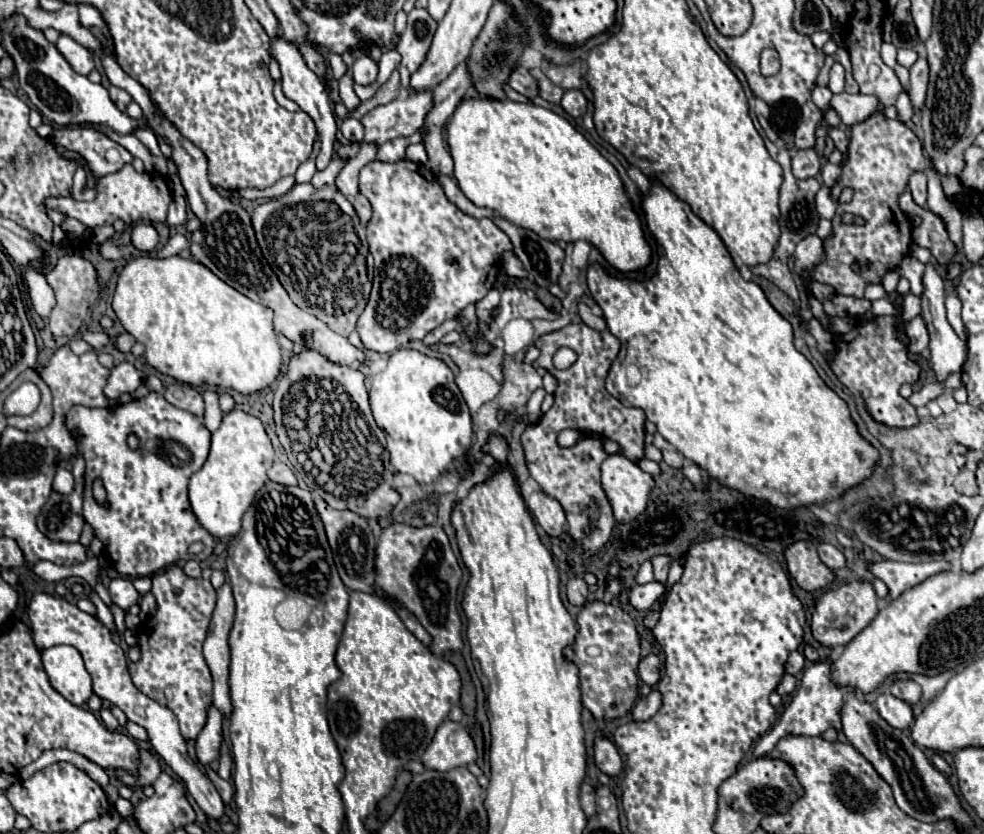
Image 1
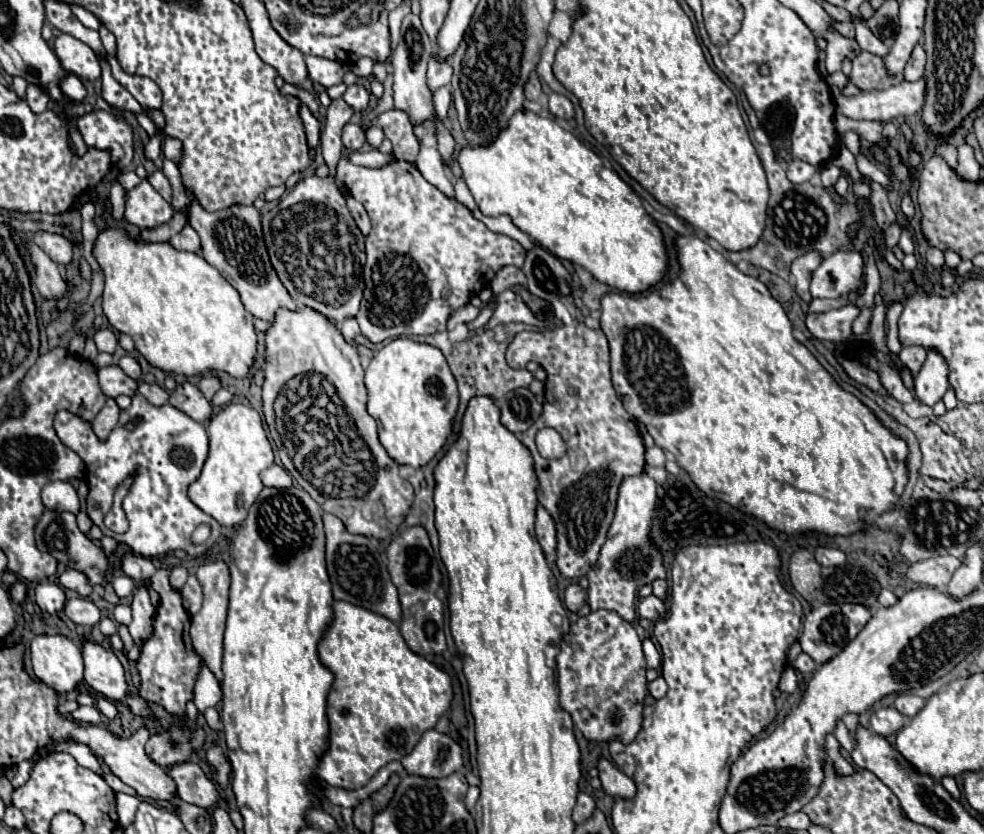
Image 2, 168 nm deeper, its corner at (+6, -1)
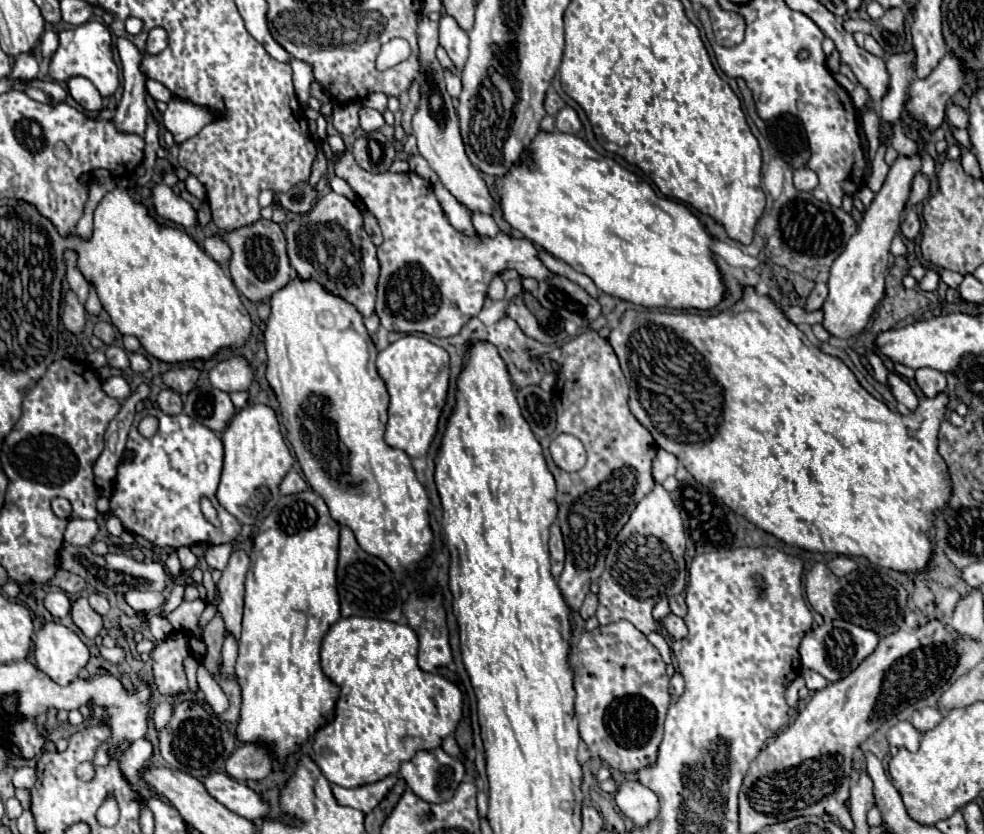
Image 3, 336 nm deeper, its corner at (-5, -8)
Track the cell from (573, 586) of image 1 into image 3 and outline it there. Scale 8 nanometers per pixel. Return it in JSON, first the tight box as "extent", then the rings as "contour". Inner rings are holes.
{"extent":[580,593,598,619],"contour":[[[588,593],[584,603],[582,603],[582,609],[580,609],[580,617],[582,619],[590,619],[598,609],[598,597],[594,593]]]}

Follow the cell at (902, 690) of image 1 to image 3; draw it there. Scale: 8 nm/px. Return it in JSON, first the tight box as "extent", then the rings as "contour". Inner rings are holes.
{"extent":[910,707,942,733],"contour":[[[924,707],[924,709],[914,711],[910,723],[912,723],[920,733],[924,733],[924,731],[930,731],[932,727],[936,727],[936,725],[940,723],[940,719],[942,719],[942,713],[940,713],[936,707]]]}

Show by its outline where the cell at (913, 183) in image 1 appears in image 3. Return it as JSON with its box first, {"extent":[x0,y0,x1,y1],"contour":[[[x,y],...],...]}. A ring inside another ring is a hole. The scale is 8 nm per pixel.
{"extent":[900,211,920,239],"contour":[[[906,211],[906,219],[900,225],[900,233],[906,239],[914,239],[920,233],[920,219],[918,219],[918,215],[914,211]]]}

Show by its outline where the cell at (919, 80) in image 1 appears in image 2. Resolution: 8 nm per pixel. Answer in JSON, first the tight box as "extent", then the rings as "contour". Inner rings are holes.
{"extent":[903,44,925,82],"contour":[[[917,44],[917,48],[913,50],[903,74],[905,74],[905,80],[909,82],[917,82],[919,78],[924,75],[925,72],[925,50],[921,48],[921,44]]]}

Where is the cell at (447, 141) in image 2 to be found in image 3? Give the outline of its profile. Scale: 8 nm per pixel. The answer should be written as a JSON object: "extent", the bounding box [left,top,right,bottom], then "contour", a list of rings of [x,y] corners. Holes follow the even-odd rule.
{"extent":[412,15,496,215],"contour":[[[426,15],[418,23],[418,45],[420,45],[420,75],[418,83],[422,85],[422,99],[418,113],[412,119],[414,135],[418,139],[418,151],[420,155],[430,163],[442,185],[462,203],[470,213],[486,213],[492,215],[496,209],[496,201],[492,199],[490,189],[486,187],[484,179],[476,171],[476,167],[470,163],[470,159],[464,153],[464,143],[458,129],[458,115],[452,105],[452,97],[446,91],[444,85],[444,71],[436,59],[436,47],[438,47],[438,21],[430,21]]]}

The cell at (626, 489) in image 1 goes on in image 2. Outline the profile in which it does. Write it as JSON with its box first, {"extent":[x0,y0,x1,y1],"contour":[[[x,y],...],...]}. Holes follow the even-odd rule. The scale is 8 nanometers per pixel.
{"extent":[589,474,665,622],"contour":[[[647,474],[625,476],[619,484],[619,498],[615,508],[615,518],[607,532],[607,542],[601,548],[599,560],[589,570],[589,606],[591,610],[607,608],[615,610],[623,620],[631,622],[635,618],[637,590],[643,584],[651,584],[657,578],[665,578],[665,568],[661,562],[661,554],[649,542],[651,518],[657,502],[655,482]]]}

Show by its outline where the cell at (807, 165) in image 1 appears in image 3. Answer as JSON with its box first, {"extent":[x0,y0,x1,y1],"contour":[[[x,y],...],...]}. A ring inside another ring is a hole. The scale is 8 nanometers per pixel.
{"extent":[794,169,818,191],"contour":[[[796,169],[794,171],[794,187],[798,191],[812,191],[818,183],[818,177],[810,169]]]}

